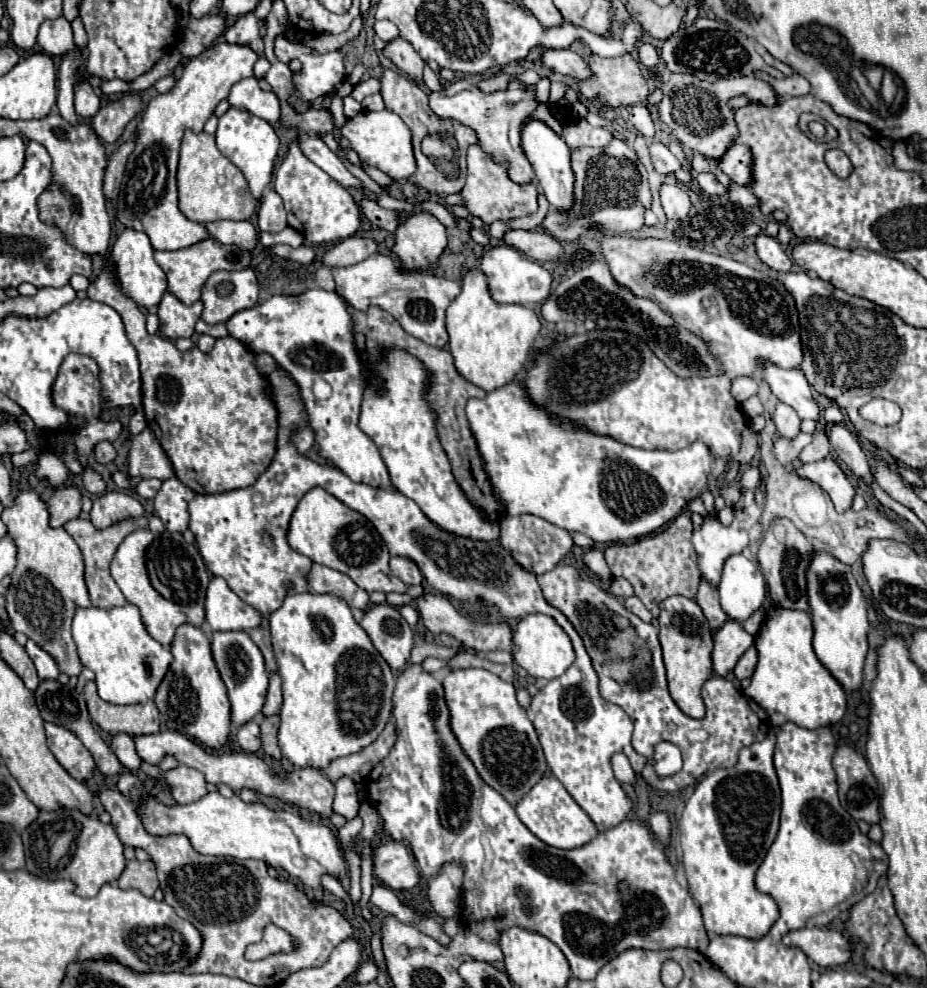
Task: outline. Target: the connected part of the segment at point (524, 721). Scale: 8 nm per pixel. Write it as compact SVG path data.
M457 669L443 679L443 687L451 711L451 727L461 747L485 783L515 803L547 769L537 733L515 699L515 685L485 669Z

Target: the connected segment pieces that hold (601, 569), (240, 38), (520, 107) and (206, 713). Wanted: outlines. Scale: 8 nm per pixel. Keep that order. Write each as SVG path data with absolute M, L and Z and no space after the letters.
M599 549L587 551L585 557L583 557L583 561L585 561L585 565L587 565L601 581L611 583L611 571L609 571L609 567L607 567L607 563L605 563L605 559L603 559L603 553L601 553Z
M247 13L243 17L239 17L227 31L225 31L225 39L229 43L235 45L243 45L243 47L251 47L257 55L263 55L263 39L259 35L259 25L253 13Z
M511 83L507 91L499 93L483 93L479 89L473 91L463 91L455 97L447 97L443 93L431 93L429 95L429 105L435 115L441 119L457 119L459 123L471 127L477 131L481 145L485 147L485 153L495 161L495 163L507 163L507 177L519 185L527 185L535 181L535 173L531 163L527 161L523 147L521 147L521 119L537 107L535 99L535 87L529 87L525 83Z
M183 623L175 631L171 653L173 663L169 665L169 671L155 693L155 705L161 713L161 719L171 731L179 731L187 737L195 737L199 743L207 747L219 749L227 743L229 737L231 705L225 683L219 677L219 671L211 655L209 635L203 629L193 627L191 623Z

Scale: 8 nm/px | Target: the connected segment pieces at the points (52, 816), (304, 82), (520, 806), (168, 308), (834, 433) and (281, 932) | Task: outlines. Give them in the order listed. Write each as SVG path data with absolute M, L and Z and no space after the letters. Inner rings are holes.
M77 809L41 811L21 837L25 843L27 871L43 879L73 879L77 883L77 895L97 895L101 885L115 881L125 869L123 843L117 837L115 825L99 821L97 813L87 817Z
M277 35L275 37L275 55L285 65L289 65L295 59L301 63L301 69L293 71L293 81L291 83L293 83L295 93L307 105L311 105L317 97L325 97L329 93L333 93L335 85L347 79L347 73L345 73L345 55L341 53L341 49L327 51L327 53L317 53L317 51L309 49L307 45L303 45L301 41L293 41L293 39L287 39L285 35Z
M545 775L521 801L517 801L515 811L519 819L529 827L531 833L535 833L543 843L557 849L583 847L601 833L591 821L591 817L577 805L577 801L553 775Z
M165 293L159 303L159 321L161 333L169 339L191 337L195 333L195 323L201 317L203 303L195 301L193 305L183 305L173 293Z
M831 425L829 441L831 441L831 447L835 449L837 457L853 471L853 475L859 481L863 481L869 487L875 479L869 469L869 459L859 445L859 437L855 433L851 433L845 425Z
M269 925L269 927L265 927L263 939L259 943L253 943L247 947L245 959L259 961L273 953L291 953L291 951L295 951L295 939L291 937L291 933L287 933L285 929L281 929L277 925Z

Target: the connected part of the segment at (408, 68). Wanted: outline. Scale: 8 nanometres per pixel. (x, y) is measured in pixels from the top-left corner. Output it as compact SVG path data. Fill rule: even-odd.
M397 37L387 43L385 47L385 57L389 57L409 79L413 79L417 85L423 85L423 67L425 61L405 43L405 39Z

